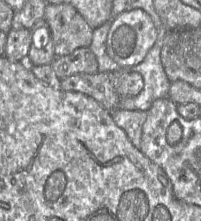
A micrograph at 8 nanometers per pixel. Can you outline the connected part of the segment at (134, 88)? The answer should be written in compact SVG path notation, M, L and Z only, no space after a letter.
M123 68L94 74L74 74L59 81L61 90L84 93L110 112L120 109L123 99L138 95L143 87L144 80L140 73Z

